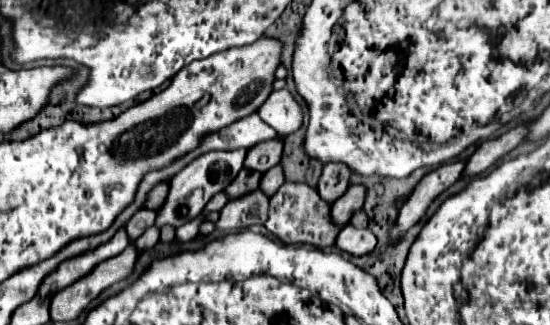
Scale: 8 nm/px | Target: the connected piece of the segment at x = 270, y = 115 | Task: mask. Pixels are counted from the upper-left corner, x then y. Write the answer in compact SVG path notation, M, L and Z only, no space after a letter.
M276 79L273 84L273 90L276 92L272 92L270 98L258 110L260 118L272 126L270 139L278 136L284 138L302 126L302 108L288 90L280 90L285 86L285 79Z

